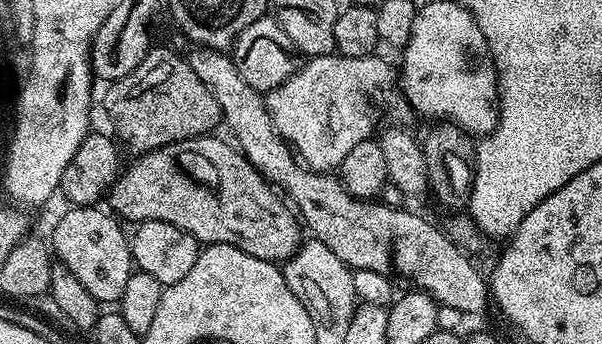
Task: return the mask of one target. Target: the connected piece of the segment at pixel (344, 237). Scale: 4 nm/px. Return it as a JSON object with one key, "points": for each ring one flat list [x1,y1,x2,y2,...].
{"points":[[194,48,191,51,191,54,188,54,188,61,192,72,196,72,196,76,200,76,204,88,208,88,208,92,212,92,212,96,217,100,225,125,230,125,230,130,234,133,233,141,236,143,237,149,241,150,242,155,262,173,262,177,267,182,273,184,284,194,286,190,285,197,292,203,297,217,301,219,305,229,313,237,328,244,328,248,332,248,332,252,336,252,336,256,340,256,340,260,344,260,344,264,353,271,367,270,389,275,390,270,395,270,400,277,410,281,411,287,431,294,439,307,446,309,447,306,448,309,459,310,462,314,485,312,486,305,489,307,492,302,487,279,470,263,470,258,466,255,469,253,463,247,456,245,445,229,437,230,428,219,413,214,412,211,406,210,407,208,388,206,378,200,353,198,344,188,341,177,330,172,318,173,307,169,298,160,290,144,275,130,265,97,259,90,252,88,252,84,247,84,244,76,240,76,240,72,234,67,233,57,220,50]]}

